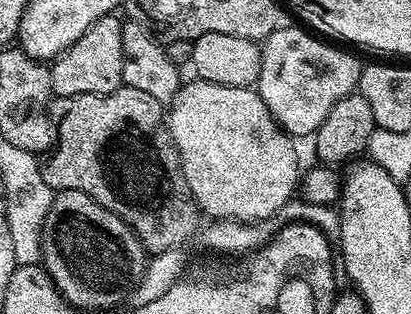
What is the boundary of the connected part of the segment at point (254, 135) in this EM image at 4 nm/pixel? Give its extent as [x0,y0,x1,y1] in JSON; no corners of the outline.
[164,78,300,224]

